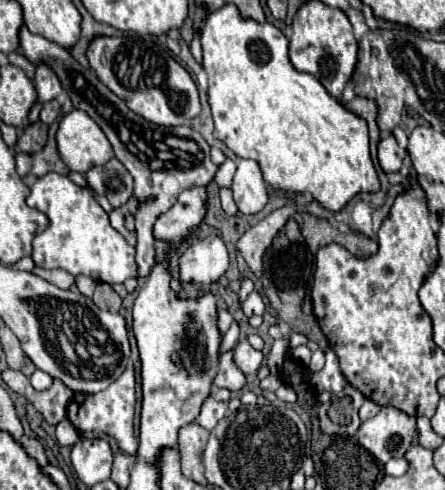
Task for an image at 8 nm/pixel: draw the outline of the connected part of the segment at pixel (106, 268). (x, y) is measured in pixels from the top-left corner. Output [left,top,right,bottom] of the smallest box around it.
[27,172,137,282]

